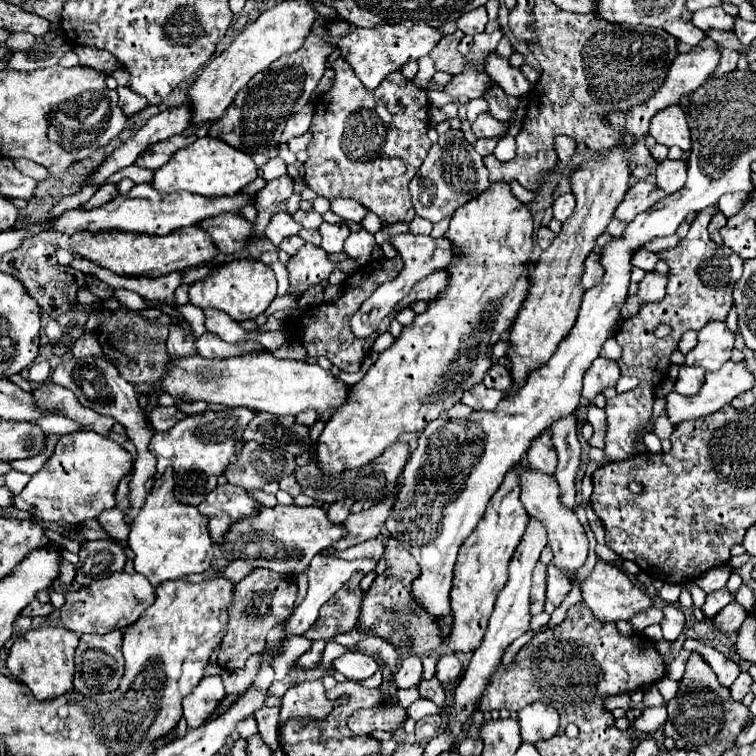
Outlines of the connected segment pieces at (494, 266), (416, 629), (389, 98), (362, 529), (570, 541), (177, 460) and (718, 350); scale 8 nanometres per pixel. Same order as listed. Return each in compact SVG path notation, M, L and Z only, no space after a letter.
M505 181L491 183L487 193L481 193L475 201L469 201L463 209L453 213L445 237L455 245L455 249L459 249L459 253L463 253L463 257L447 269L449 287L429 303L425 313L417 315L415 321L403 329L389 349L379 353L379 359L371 365L367 375L353 385L347 403L335 409L333 417L325 423L325 429L317 441L317 463L323 475L335 475L367 465L391 443L395 443L399 435L423 431L429 421L449 411L461 399L463 391L483 381L487 369L491 367L489 351L499 341L501 333L513 325L529 289L525 265L531 261L531 233L531 213L521 201L517 201Z
M389 539L385 545L385 561L387 569L371 583L371 587L365 591L361 611L357 617L357 631L359 633L373 633L377 637L383 637L391 645L395 645L401 653L429 653L441 649L445 643L443 629L439 625L437 617L427 617L415 601L411 601L411 585L419 577L419 565L411 557L403 545L395 543L395 539Z
M337 59L333 67L335 67L333 87L315 105L315 115L311 123L313 139L307 145L309 159L305 161L305 179L317 195L329 201L335 201L339 197L355 199L363 207L373 211L387 225L397 221L407 223L415 217L407 185L419 171L427 155L427 149L431 147L431 141L427 137L429 123L427 91L415 87L399 71L385 77L385 81L381 81L381 85L375 91L367 91L343 59Z
M387 499L385 503L373 505L367 511L361 511L357 515L349 515L347 521L343 521L343 529L347 529L347 537L343 541L337 541L335 545L331 545L327 551L323 551L323 555L333 555L333 551L343 551L349 549L357 543L363 543L367 539L379 537L381 535L381 525L385 523L385 519L389 517L389 511L393 507L393 501Z
M529 469L521 475L521 501L531 517L537 517L539 521L545 523L547 535L549 535L549 545L553 547L553 565L557 569L561 569L563 573L575 573L587 561L589 543L587 543L587 535L579 523L577 515L571 509L563 507L557 497L559 497L559 489L557 489L557 483L553 477L535 473L533 469Z
M239 407L239 409L225 409L225 411L203 411L197 415L189 415L183 421L179 421L173 429L163 431L163 433L155 433L151 439L151 453L157 457L157 473L153 479L157 479L167 467L173 469L175 475L175 487L173 487L173 495L177 501L185 503L185 505L199 505L209 491L215 489L217 485L217 477L219 473L229 465L229 461L233 459L235 453L235 441L241 441L241 433L247 427L247 423L253 419L253 411L247 407Z
M709 321L699 331L699 343L693 351L687 353L687 365L703 367L707 371L717 371L731 359L735 343L735 333L727 329L723 321Z

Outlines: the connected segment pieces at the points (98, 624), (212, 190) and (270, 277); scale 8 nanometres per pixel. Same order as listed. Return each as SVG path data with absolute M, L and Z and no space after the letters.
M111 573L111 577L93 581L91 585L81 587L79 591L69 591L65 595L65 605L61 611L61 621L67 629L75 633L107 633L113 629L125 629L135 623L149 605L155 601L155 589L139 573Z
M209 135L197 139L189 147L179 149L171 161L167 161L161 169L155 171L153 187L159 193L171 193L171 191L191 191L205 197L217 197L217 195L235 195L245 185L249 185L257 177L257 167L247 153L239 153L239 149L231 149L231 145L213 139Z
M235 259L223 265L215 265L215 269L201 281L191 283L189 287L189 301L201 309L213 307L219 311L225 311L235 321L255 319L257 315L265 313L269 303L277 295L277 279L271 267L267 267L259 259Z

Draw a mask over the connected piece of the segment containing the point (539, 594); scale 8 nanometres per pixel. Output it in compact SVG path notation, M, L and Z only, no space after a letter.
M537 563L533 569L533 585L531 585L531 613L541 613L545 605L545 589L547 589L547 565Z

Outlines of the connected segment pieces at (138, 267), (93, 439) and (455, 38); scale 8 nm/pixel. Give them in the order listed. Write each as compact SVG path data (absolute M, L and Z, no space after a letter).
M187 227L165 237L147 233L127 233L127 231L99 231L99 233L73 233L71 251L79 257L87 257L99 267L105 267L117 275L131 277L159 277L171 271L187 271L191 267L203 265L219 253L201 227Z
M93 431L63 435L53 457L31 477L25 489L15 495L13 505L29 511L37 521L73 525L95 519L103 509L115 505L119 479L129 473L131 459L133 457L119 443L109 437L99 437Z
M455 31L451 35L445 35L439 41L439 45L435 45L435 49L429 53L429 57L433 59L437 71L445 71L445 73L455 75L455 73L461 73L471 63L469 59L465 59L457 51L457 45L459 45L461 39L463 39L463 33Z

